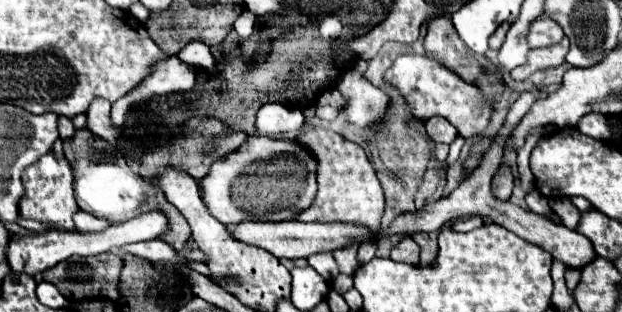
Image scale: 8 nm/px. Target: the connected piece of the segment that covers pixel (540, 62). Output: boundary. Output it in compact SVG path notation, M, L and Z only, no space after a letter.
M564 37L558 45L546 47L546 49L534 49L528 53L528 61L520 67L516 67L510 75L514 81L524 81L528 79L532 73L542 71L542 69L550 69L550 67L558 67L564 63L566 51L568 51L570 41Z

